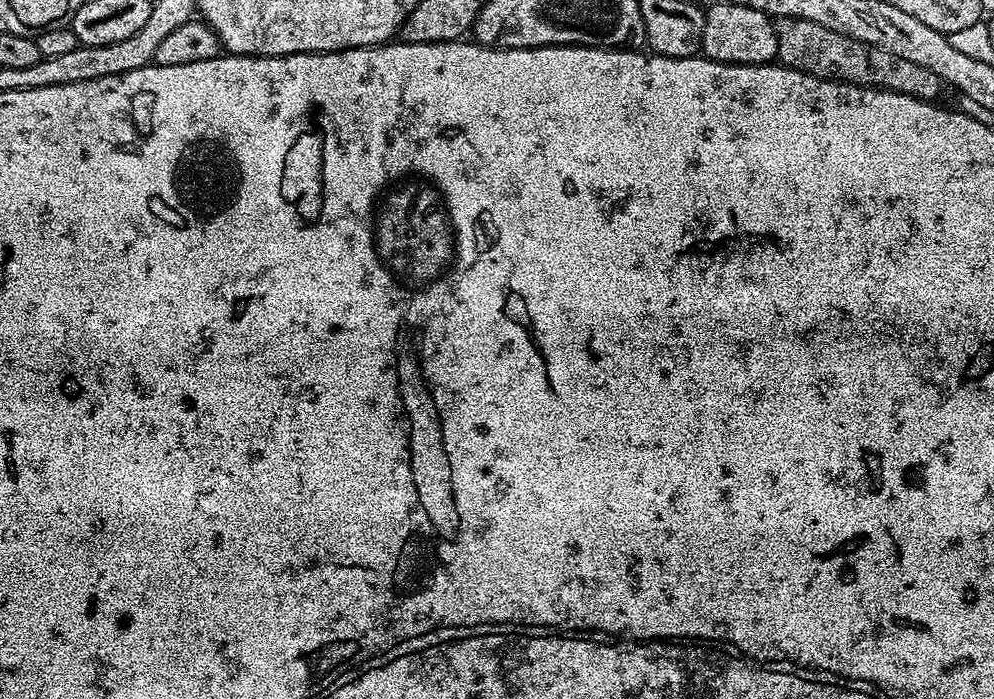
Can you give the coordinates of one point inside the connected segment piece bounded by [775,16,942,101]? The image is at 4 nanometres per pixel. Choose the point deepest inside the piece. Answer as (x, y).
(805, 45)

